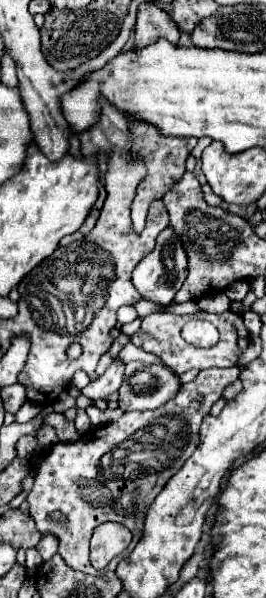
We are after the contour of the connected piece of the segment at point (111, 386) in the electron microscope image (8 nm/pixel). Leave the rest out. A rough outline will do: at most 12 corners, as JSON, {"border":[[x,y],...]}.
{"border":[[116,356],[96,382],[82,388],[86,398],[102,400],[120,388],[124,362]]}

